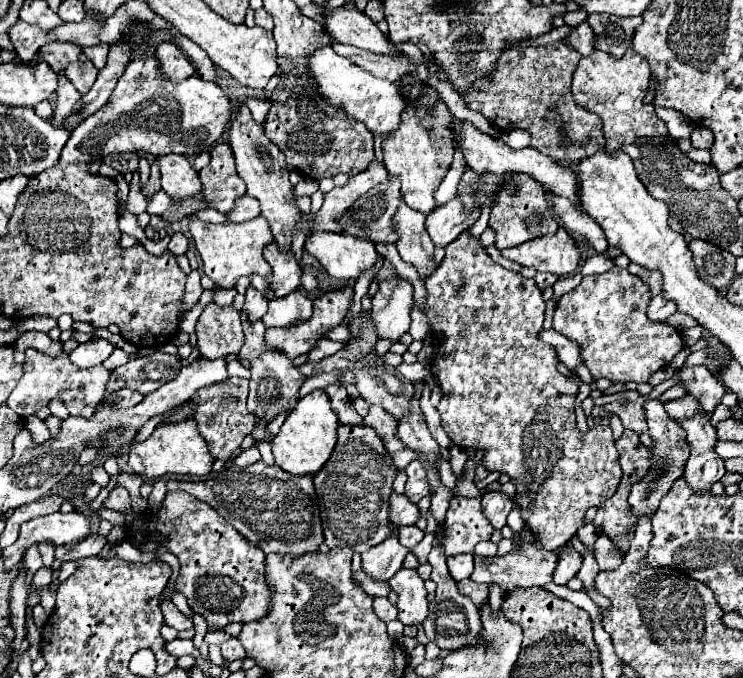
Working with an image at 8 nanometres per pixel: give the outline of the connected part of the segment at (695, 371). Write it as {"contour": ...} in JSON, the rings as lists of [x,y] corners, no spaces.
{"contour":[[[684,366],[680,370],[679,383],[684,386],[686,394],[692,394],[704,406],[704,412],[710,414],[726,394],[722,382],[706,366]]]}

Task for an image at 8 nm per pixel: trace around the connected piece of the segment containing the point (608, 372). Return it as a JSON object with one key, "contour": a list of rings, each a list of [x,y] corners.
{"contour":[[[614,266],[610,272],[604,274],[594,274],[594,276],[584,276],[582,284],[564,294],[554,312],[554,330],[564,334],[568,340],[576,342],[580,346],[580,358],[584,366],[590,370],[592,378],[608,378],[612,384],[616,382],[648,382],[648,378],[668,366],[672,358],[684,348],[682,338],[676,328],[664,324],[664,322],[650,322],[646,316],[646,308],[650,302],[650,290],[648,286],[638,278],[628,274],[628,270],[622,270]]]}

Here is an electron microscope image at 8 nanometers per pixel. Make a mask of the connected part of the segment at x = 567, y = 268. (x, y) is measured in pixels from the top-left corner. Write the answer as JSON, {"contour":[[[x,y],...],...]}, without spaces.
{"contour":[[[564,228],[552,236],[540,236],[516,248],[502,250],[502,256],[522,266],[534,268],[536,272],[550,272],[558,278],[574,274],[580,262],[578,246]]]}

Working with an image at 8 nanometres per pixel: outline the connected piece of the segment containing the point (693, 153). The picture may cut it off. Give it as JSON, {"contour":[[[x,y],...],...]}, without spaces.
{"contour":[[[692,148],[692,150],[686,152],[686,156],[692,158],[692,162],[696,162],[696,164],[712,164],[710,150],[696,150],[696,148]]]}

